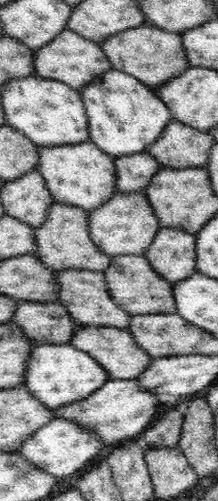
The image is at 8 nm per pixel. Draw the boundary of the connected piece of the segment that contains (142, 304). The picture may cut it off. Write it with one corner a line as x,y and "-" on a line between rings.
115,255
106,271
105,277
108,293
114,303
131,315
148,315
153,313
175,313
173,283
159,276
149,261
141,255

